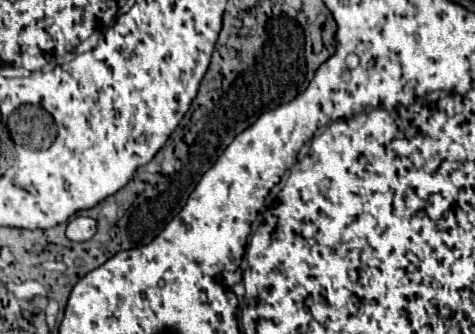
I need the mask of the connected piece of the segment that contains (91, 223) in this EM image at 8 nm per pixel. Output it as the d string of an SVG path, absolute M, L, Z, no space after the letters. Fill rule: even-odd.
M76 216L68 222L66 226L66 236L72 240L72 242L84 242L84 240L90 240L94 234L96 234L96 220L90 218L90 216Z

